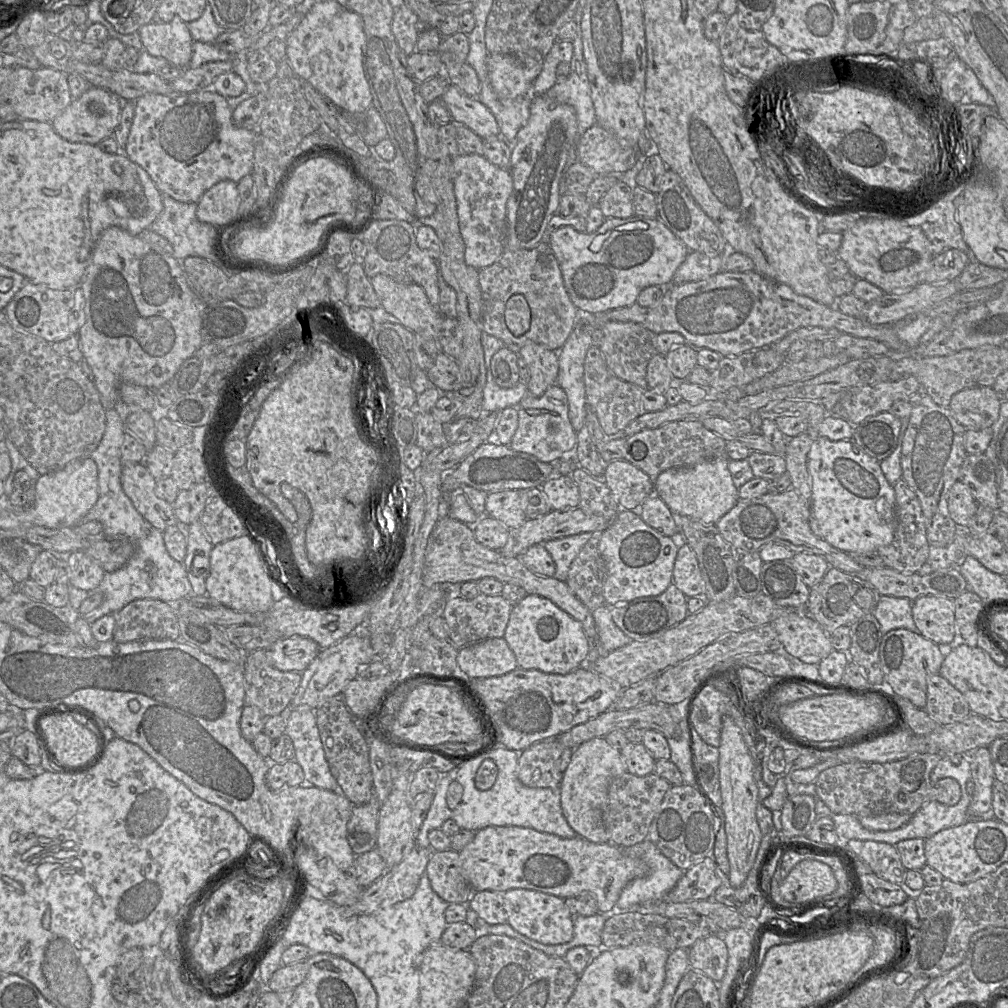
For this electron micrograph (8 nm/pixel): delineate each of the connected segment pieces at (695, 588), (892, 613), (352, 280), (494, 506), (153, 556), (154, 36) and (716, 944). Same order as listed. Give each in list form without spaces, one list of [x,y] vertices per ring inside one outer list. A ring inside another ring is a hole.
[[[687,543],[678,549],[673,569],[673,583],[687,598],[705,593],[705,581],[696,555]]]
[[[880,595],[873,615],[879,622],[883,635],[895,629],[918,633],[912,615],[912,602],[906,598]]]
[[[354,263],[346,271],[347,293],[345,302],[351,306],[378,308],[380,300],[370,278],[365,274],[363,264]]]
[[[506,490],[488,493],[486,514],[499,520],[509,529],[522,526],[527,517],[522,508],[523,490]]]
[[[119,400],[117,408],[106,411],[104,436],[97,449],[90,455],[98,467],[99,497],[82,522],[100,522],[103,525],[105,538],[127,538],[133,543],[135,551],[123,567],[114,572],[105,573],[98,587],[98,590],[104,594],[103,603],[91,613],[82,616],[90,625],[104,615],[116,613],[137,599],[155,599],[175,604],[193,595],[183,562],[178,562],[169,555],[164,544],[163,532],[144,519],[123,491],[121,473],[124,465],[122,444],[126,434],[123,422],[125,407],[128,406]]]
[[[174,16],[168,23],[150,22],[138,33],[143,48],[150,55],[165,58],[178,68],[188,68],[194,40],[187,24],[179,16]]]
[[[710,935],[699,939],[688,949],[690,969],[702,972],[715,982],[720,982],[726,972],[727,946],[721,936]]]

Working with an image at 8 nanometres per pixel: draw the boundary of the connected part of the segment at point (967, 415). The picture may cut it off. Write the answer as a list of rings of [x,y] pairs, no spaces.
[[[977,386],[953,395],[949,409],[956,421],[965,429],[980,430],[995,423],[1001,403],[993,387]]]

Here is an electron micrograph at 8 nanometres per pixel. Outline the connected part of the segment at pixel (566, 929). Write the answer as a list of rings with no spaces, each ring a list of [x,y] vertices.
[[[522,888],[503,893],[507,923],[518,933],[545,945],[565,944],[574,935],[574,918],[570,915],[563,898]]]

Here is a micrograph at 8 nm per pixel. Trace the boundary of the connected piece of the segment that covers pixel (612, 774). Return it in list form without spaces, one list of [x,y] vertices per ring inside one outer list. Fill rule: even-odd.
[[[594,738],[573,751],[571,761],[560,783],[562,813],[569,826],[582,838],[596,843],[609,843],[609,836],[603,823],[603,813],[607,805],[608,788],[617,777],[627,772],[621,752],[613,748],[605,738]]]

